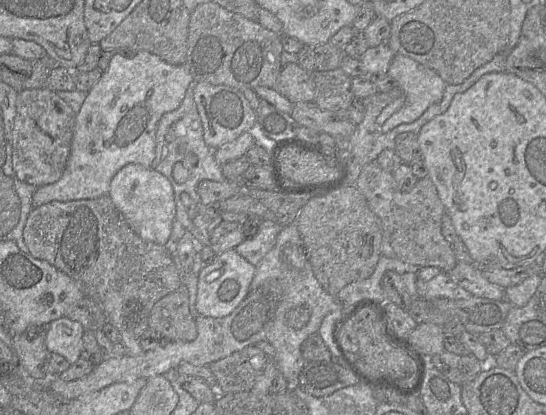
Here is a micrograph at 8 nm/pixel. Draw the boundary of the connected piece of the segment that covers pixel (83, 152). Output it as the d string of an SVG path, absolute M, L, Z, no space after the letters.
M138 51L132 58L115 55L99 81L87 92L76 113L70 154L61 178L38 187L32 205L39 207L51 201L94 199L108 195L110 182L125 165L140 164L151 168L156 152L156 129L163 114L177 109L182 103L193 77L186 65L172 65L148 51Z

